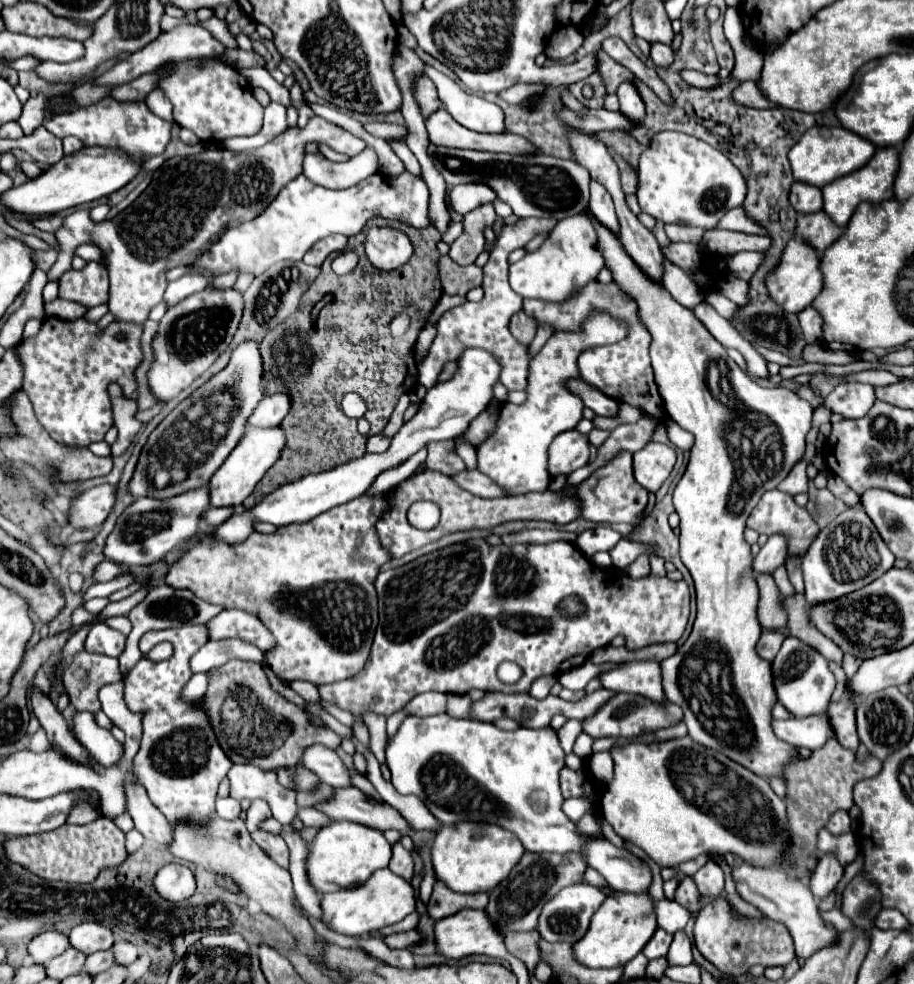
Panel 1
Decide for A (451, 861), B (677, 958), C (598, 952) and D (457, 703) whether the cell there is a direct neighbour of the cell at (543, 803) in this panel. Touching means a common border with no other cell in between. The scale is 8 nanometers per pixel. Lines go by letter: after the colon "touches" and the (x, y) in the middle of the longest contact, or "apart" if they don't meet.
A: touches (488, 823)
B: apart
C: touches (631, 893)
D: touches (456, 717)

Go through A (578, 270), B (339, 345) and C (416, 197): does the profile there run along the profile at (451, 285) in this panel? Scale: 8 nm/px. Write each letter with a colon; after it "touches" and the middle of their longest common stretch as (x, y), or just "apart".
A: apart
B: touches (438, 275)
C: apart

